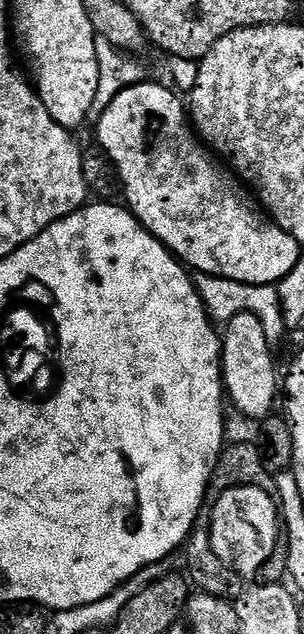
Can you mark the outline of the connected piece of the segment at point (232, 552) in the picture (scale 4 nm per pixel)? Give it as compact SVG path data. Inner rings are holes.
M257 486L227 489L211 508L211 545L226 565L245 578L255 575L270 558L281 534L281 520L276 501Z

